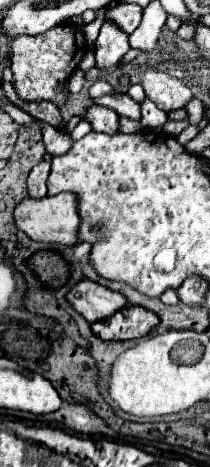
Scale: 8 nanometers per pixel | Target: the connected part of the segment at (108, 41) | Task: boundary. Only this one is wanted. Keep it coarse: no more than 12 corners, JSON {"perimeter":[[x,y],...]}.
{"perimeter":[[106,20],[96,40],[96,66],[116,66],[128,34]]}

